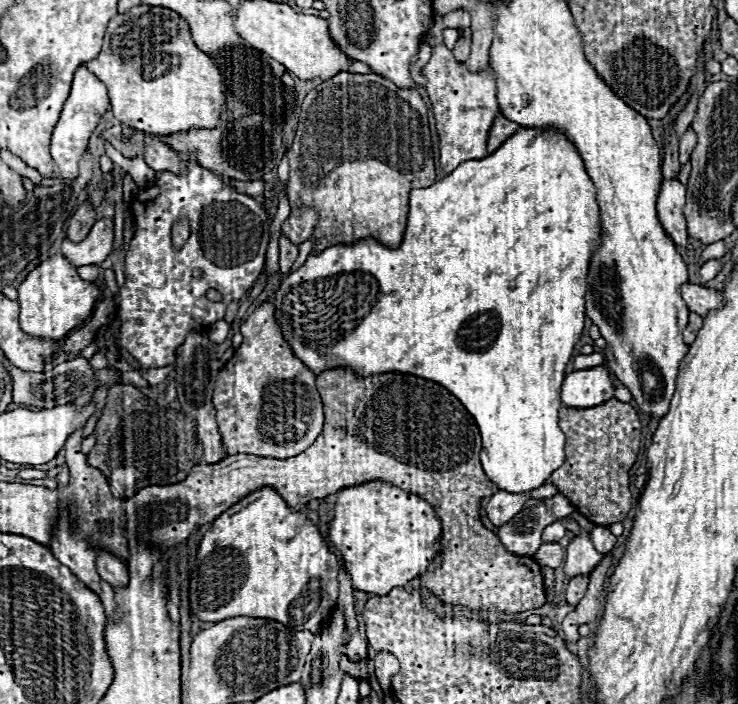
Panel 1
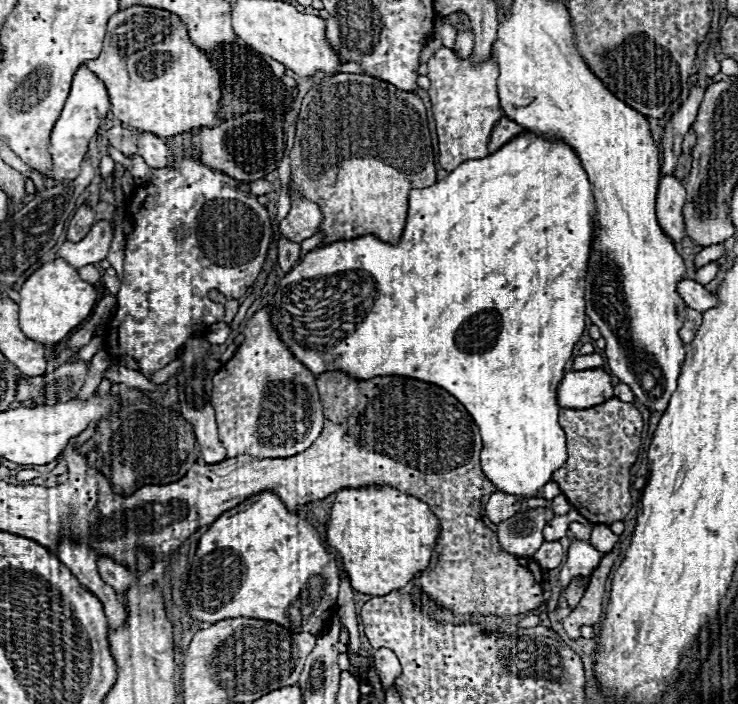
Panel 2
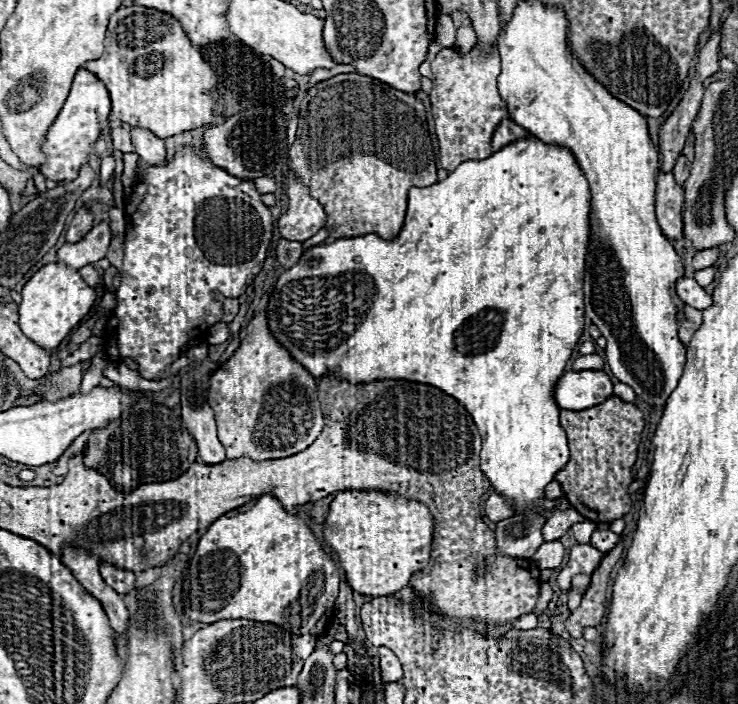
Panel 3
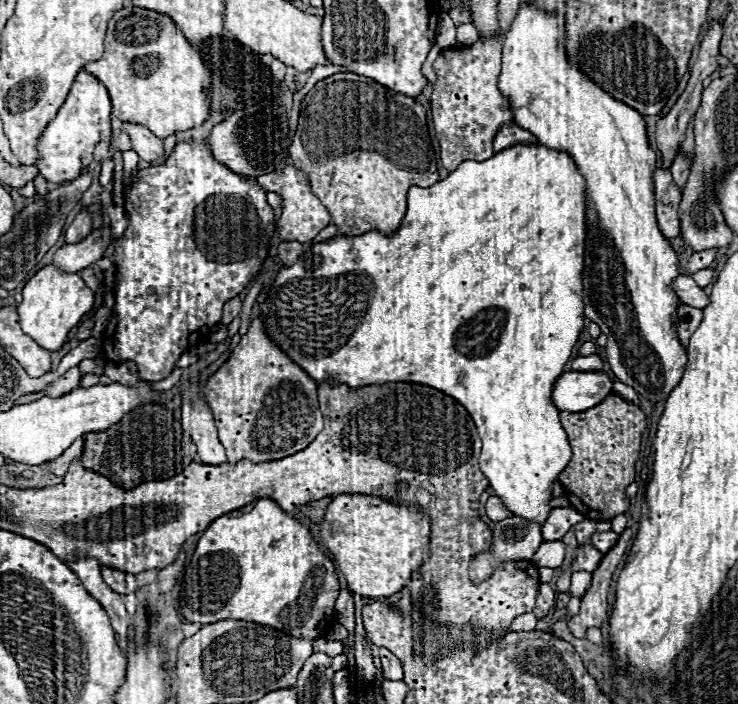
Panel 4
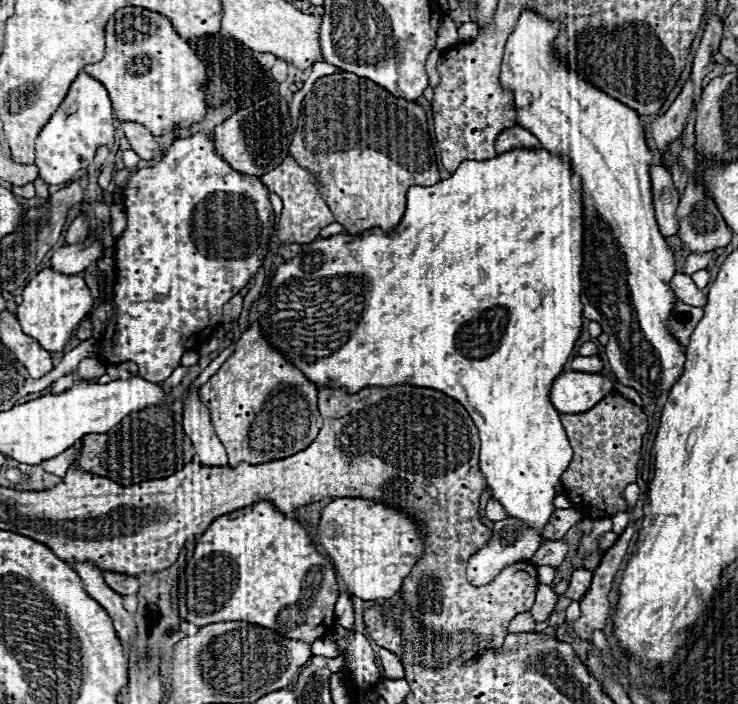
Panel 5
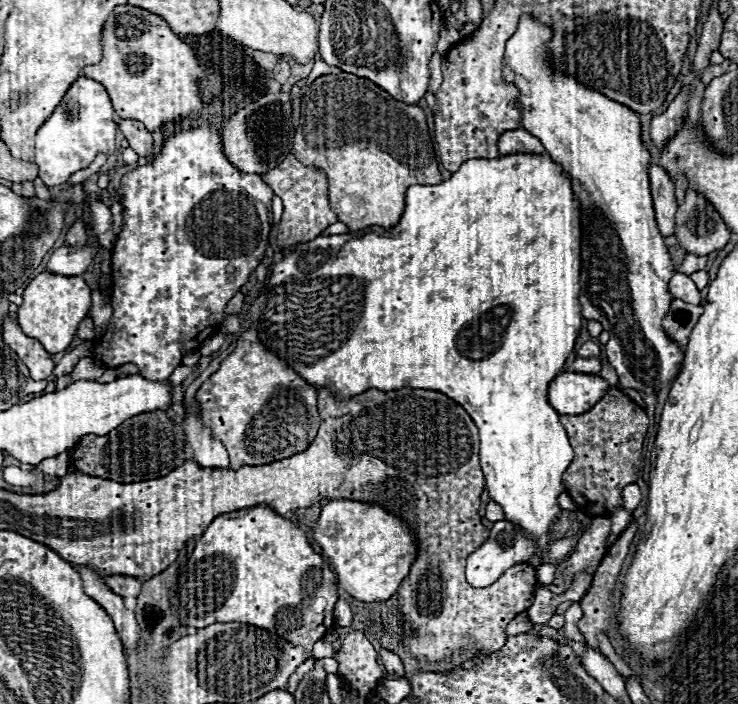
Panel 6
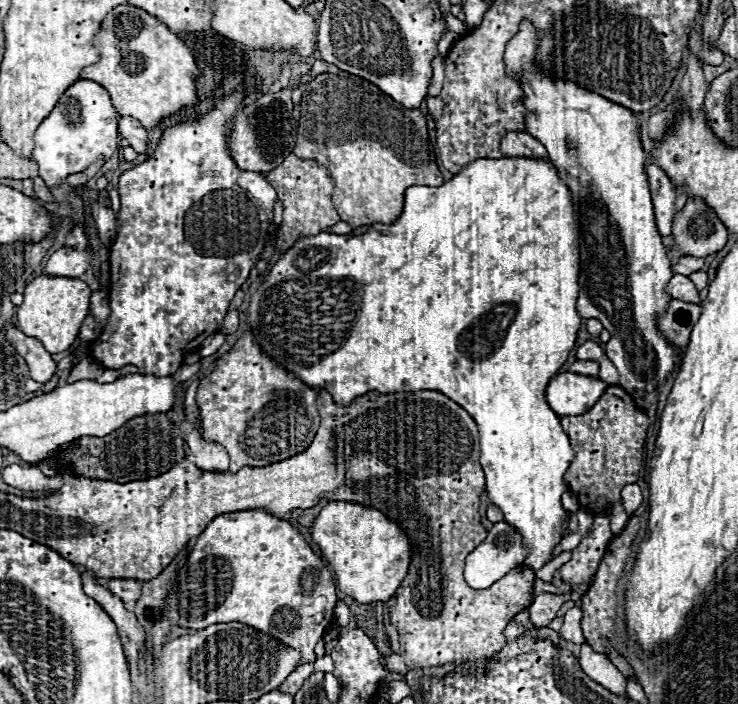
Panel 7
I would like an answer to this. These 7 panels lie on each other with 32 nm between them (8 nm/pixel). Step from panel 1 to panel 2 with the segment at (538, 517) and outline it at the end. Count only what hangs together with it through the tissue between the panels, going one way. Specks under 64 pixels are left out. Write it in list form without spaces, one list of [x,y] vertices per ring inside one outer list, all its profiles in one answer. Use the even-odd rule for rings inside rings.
[[[560,494],[554,500],[550,500],[548,508],[532,508],[526,512],[516,512],[516,516],[504,520],[504,524],[498,524],[496,536],[500,548],[512,556],[530,558],[544,542],[542,528],[556,514],[566,514],[568,510],[572,510],[572,506],[566,500],[566,496]]]

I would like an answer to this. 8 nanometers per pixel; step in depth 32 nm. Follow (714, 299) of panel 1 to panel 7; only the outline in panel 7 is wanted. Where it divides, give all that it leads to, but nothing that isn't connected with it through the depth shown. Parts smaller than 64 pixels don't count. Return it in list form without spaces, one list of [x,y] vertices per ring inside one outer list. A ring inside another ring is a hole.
[[[672,276],[670,282],[664,286],[664,292],[670,294],[674,300],[684,300],[690,304],[698,304],[698,292],[688,276]]]

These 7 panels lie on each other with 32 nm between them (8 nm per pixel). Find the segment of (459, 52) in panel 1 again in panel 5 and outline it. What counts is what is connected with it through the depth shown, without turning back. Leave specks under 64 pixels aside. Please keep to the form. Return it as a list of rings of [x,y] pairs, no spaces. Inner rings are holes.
[[[474,22],[462,24],[462,26],[458,28],[458,38],[464,40],[464,42],[472,42],[476,36],[478,36],[478,24],[474,24]]]

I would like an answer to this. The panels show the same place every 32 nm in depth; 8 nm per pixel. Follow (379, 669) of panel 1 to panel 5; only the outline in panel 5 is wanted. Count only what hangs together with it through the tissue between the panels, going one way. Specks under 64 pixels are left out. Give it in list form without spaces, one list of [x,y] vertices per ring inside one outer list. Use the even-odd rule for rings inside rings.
[[[380,648],[378,652],[380,660],[382,660],[382,666],[384,666],[384,672],[388,678],[392,680],[398,680],[398,678],[404,678],[404,670],[402,670],[402,662],[398,656],[394,656],[384,648]]]

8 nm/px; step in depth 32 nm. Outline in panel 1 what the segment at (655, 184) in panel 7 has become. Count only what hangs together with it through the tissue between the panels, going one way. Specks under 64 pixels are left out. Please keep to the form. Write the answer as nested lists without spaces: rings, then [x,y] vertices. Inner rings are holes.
[[[662,180],[660,194],[658,194],[658,220],[666,234],[680,246],[686,246],[688,232],[686,220],[682,214],[686,202],[686,188],[678,180]]]

